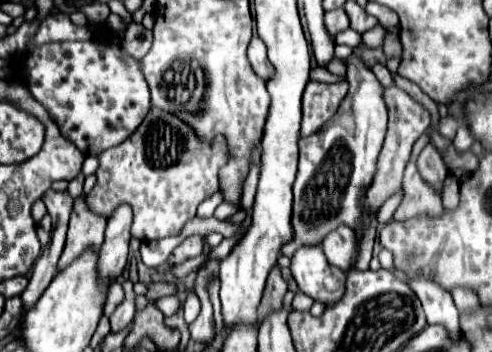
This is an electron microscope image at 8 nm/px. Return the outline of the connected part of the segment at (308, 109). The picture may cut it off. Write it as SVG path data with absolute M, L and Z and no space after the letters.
M309 80L303 92L301 136L311 136L313 132L319 132L333 118L345 96L347 96L347 82L325 84Z

